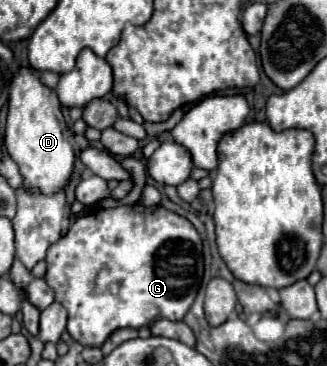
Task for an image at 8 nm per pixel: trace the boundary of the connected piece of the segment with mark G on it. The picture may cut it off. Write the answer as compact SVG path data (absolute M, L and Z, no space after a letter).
M120 206L80 216L66 236L48 248L46 282L68 310L68 332L82 346L102 346L118 328L150 326L156 318L182 320L202 282L202 240L194 226L162 206Z

